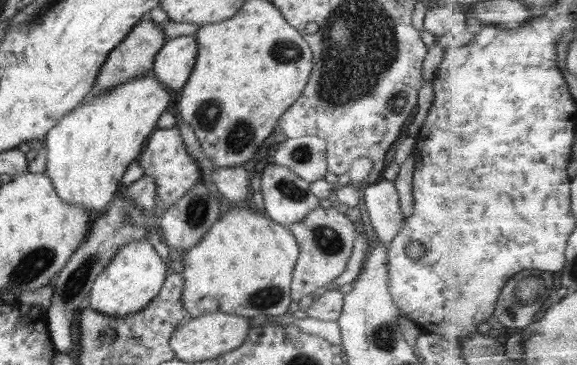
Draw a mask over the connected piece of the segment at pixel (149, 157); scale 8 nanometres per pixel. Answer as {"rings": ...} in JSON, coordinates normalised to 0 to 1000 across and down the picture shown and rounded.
{"rings":[[[307,348],[298,353],[272,351],[256,375],[239,438],[251,468],[250,479],[265,488],[269,545],[282,567],[291,570],[307,556],[314,540],[321,537],[321,529],[331,523],[341,501],[350,496],[348,466],[338,438],[328,427]]]}

